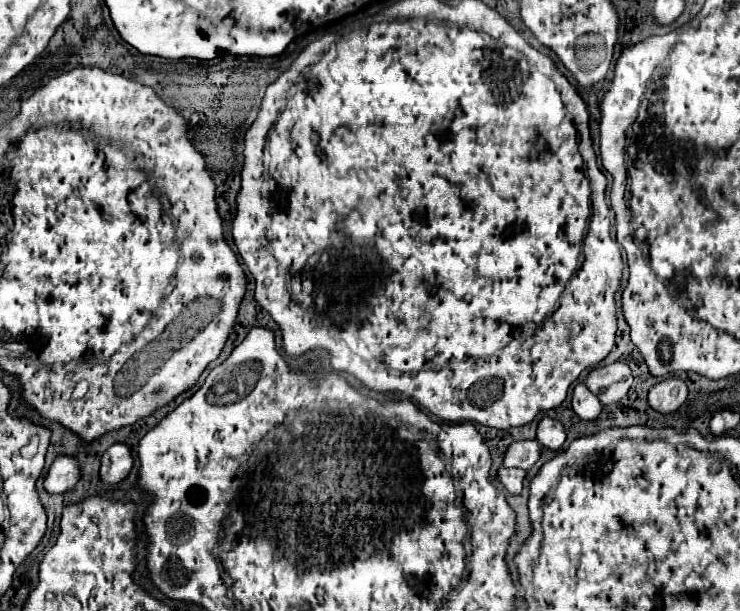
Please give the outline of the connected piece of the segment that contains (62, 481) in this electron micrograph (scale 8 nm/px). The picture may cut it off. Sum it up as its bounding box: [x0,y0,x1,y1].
[45,454,81,494]

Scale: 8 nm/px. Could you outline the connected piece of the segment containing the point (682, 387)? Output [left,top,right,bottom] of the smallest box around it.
[649,376,687,412]

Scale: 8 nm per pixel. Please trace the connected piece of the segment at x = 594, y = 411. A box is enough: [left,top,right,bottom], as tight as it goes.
[571,382,601,420]

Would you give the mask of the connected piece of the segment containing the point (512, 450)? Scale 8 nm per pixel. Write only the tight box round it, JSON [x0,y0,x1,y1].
[503,440,539,470]

